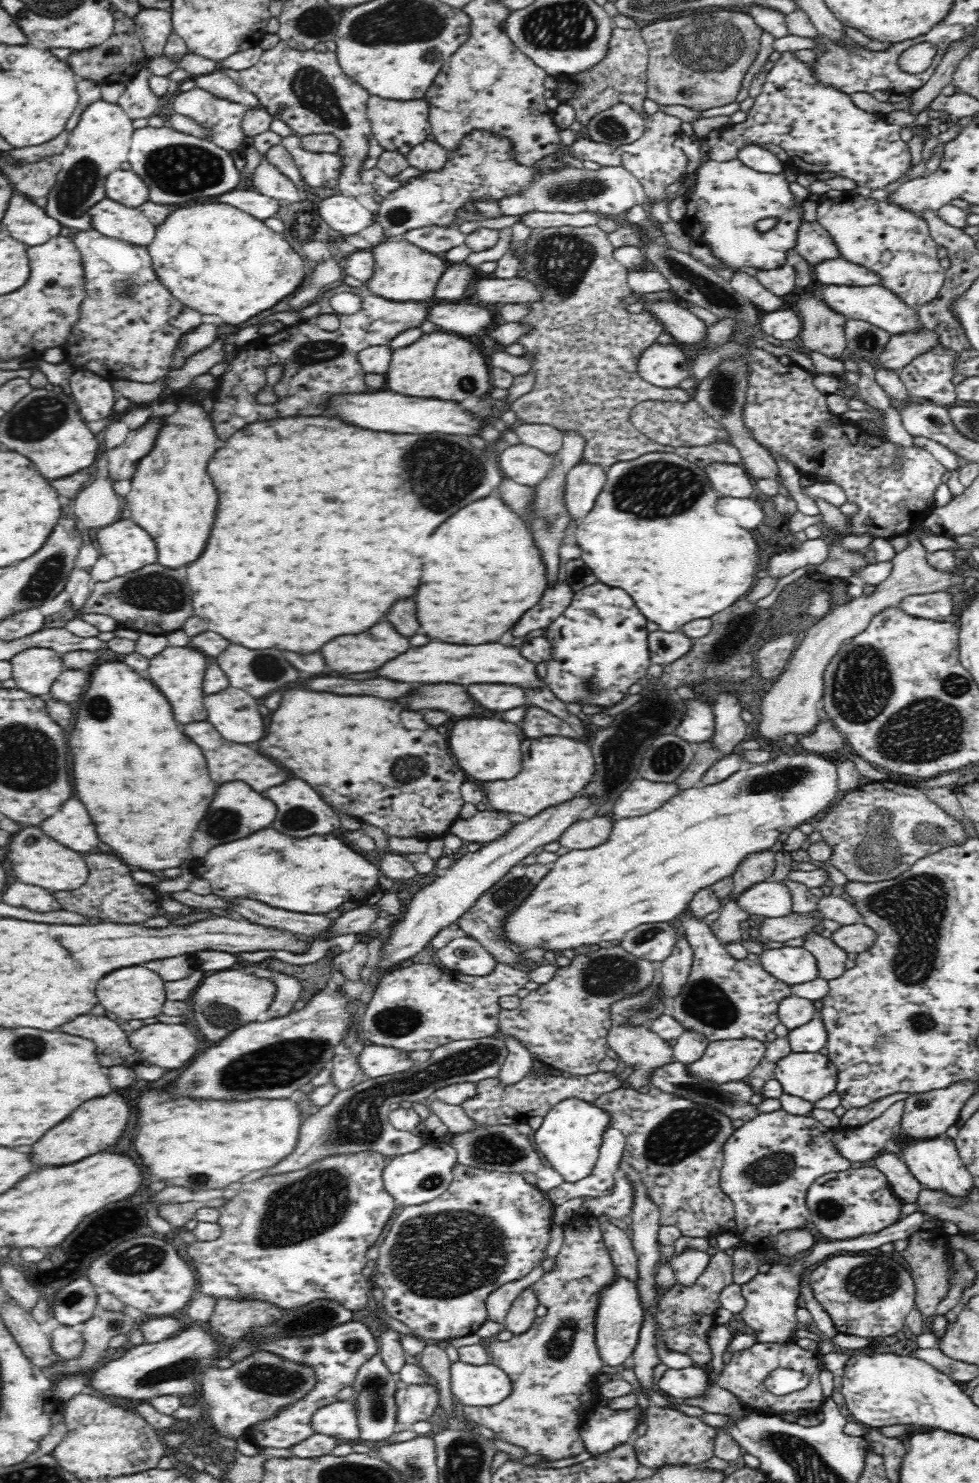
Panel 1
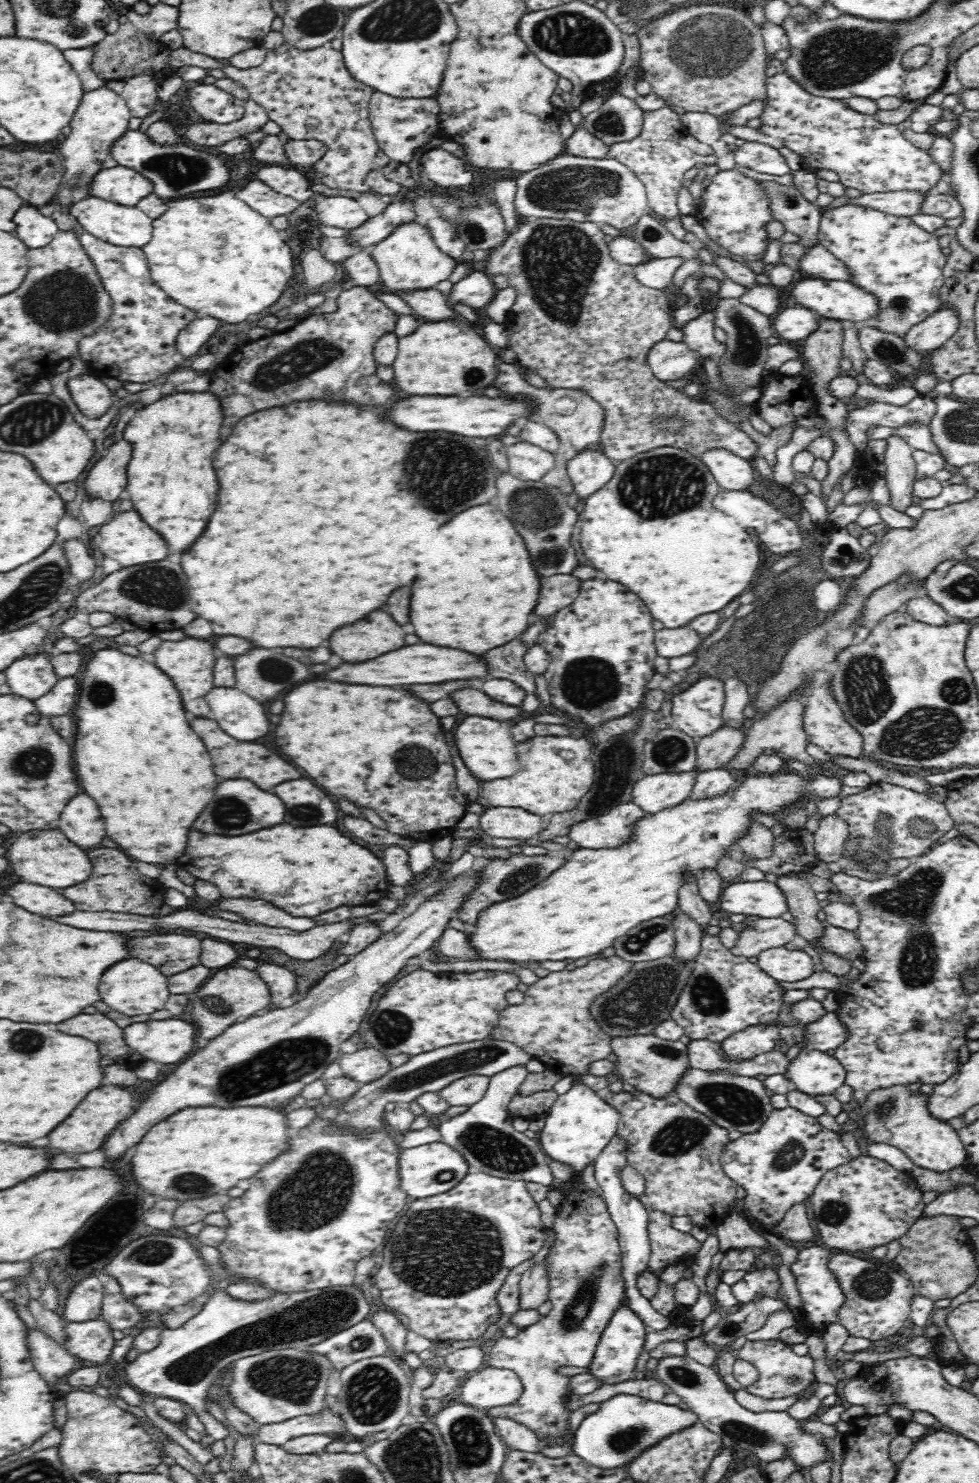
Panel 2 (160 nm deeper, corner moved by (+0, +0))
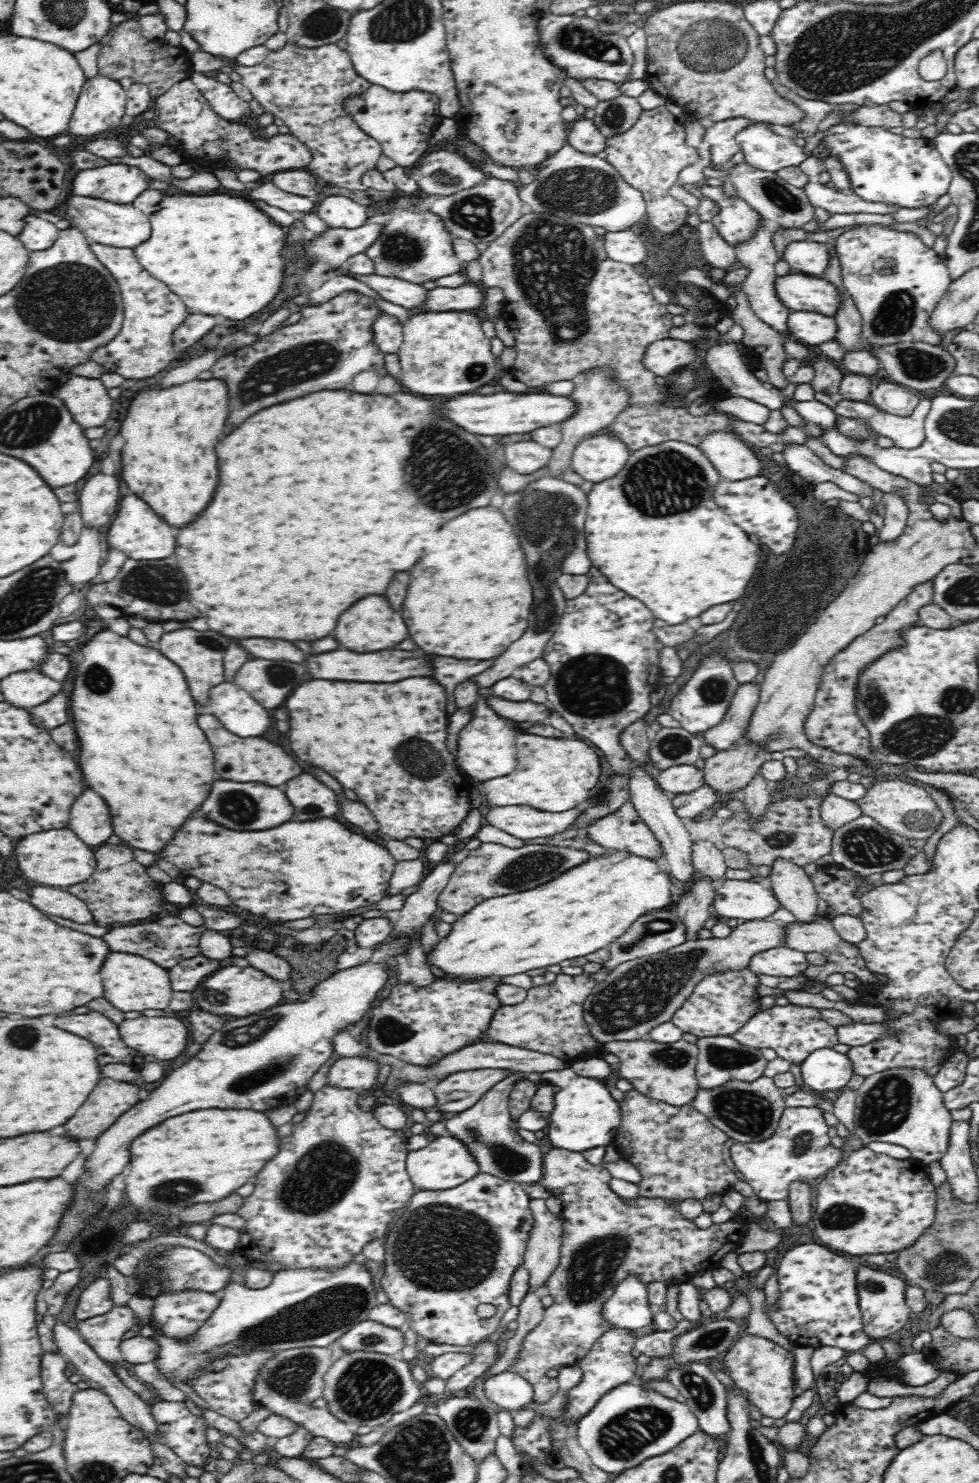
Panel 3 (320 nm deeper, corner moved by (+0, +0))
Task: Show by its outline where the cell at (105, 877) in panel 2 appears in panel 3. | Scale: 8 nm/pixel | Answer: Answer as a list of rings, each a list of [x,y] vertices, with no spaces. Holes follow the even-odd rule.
[[[102,846],[96,850],[96,860],[98,868],[88,882],[80,882],[80,886],[66,888],[70,894],[88,902],[88,908],[96,920],[104,922],[104,926],[112,926],[114,922],[140,922],[163,911],[166,901],[162,884],[152,880],[146,872],[146,867],[134,860],[130,846]]]

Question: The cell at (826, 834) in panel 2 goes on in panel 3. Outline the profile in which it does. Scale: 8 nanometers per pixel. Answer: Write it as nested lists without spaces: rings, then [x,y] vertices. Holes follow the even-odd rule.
[[[831,793],[824,797],[820,812],[824,824],[833,831],[863,815],[858,802]]]

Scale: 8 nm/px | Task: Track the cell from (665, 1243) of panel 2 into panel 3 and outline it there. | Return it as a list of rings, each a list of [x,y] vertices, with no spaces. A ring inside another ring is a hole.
[[[553,1147],[543,1154],[542,1170],[540,1183],[550,1190],[552,1197],[559,1198],[564,1205],[560,1214],[563,1222],[560,1258],[556,1270],[545,1282],[544,1292],[553,1296],[553,1303],[545,1308],[540,1324],[526,1335],[518,1359],[509,1368],[530,1381],[534,1389],[533,1402],[547,1402],[560,1392],[556,1379],[546,1377],[548,1370],[577,1364],[588,1354],[592,1345],[610,1330],[610,1323],[600,1317],[600,1310],[614,1294],[619,1282],[632,1275],[646,1286],[652,1282],[663,1282],[667,1286],[690,1282],[696,1273],[719,1266],[722,1257],[734,1250],[748,1224],[746,1218],[741,1218],[736,1213],[729,1221],[712,1222],[706,1228],[700,1228],[695,1220],[682,1216],[678,1200],[646,1198],[640,1195],[624,1200],[610,1188],[612,1176],[603,1163],[593,1165],[581,1153]]]

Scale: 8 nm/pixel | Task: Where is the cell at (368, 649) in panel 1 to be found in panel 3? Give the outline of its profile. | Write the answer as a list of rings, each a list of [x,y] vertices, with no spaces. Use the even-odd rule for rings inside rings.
[[[366,596],[354,606],[350,606],[338,620],[338,626],[334,630],[334,638],[344,644],[348,650],[354,652],[376,652],[384,650],[388,646],[394,646],[408,638],[408,630],[404,624],[404,618],[392,610],[390,602],[384,596]]]

